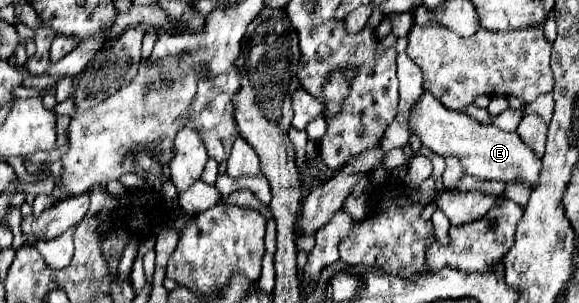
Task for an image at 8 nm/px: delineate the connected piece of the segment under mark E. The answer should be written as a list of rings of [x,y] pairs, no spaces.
[[[425,92],[419,102],[415,102],[409,126],[415,128],[423,146],[431,148],[439,156],[457,156],[465,168],[465,174],[475,176],[479,180],[503,180],[503,182],[529,182],[537,184],[541,174],[541,160],[533,156],[531,148],[521,142],[517,132],[505,132],[497,126],[485,126],[477,120],[469,118],[463,112],[455,112],[445,108],[439,100],[435,100],[429,92]]]

